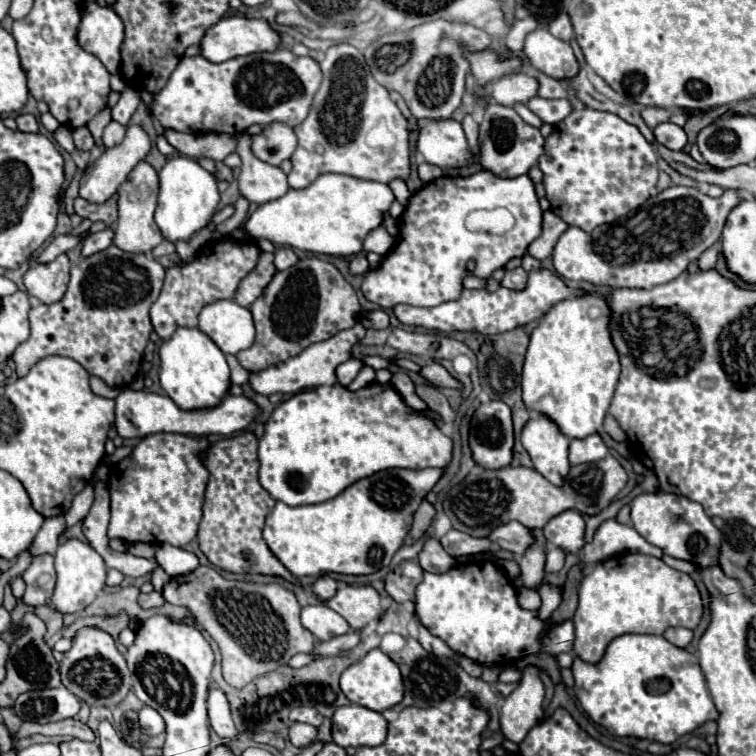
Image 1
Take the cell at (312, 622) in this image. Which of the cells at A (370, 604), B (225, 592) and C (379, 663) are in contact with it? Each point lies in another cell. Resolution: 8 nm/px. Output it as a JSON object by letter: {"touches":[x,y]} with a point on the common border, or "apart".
{"A":{"touches":[339,614]},"B":{"touches":[305,626]},"C":"apart"}

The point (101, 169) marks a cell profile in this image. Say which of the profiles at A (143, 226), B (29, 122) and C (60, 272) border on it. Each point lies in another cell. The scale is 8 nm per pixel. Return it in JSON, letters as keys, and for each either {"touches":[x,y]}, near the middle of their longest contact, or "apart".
{"A":{"touches":[128,175]},"B":"apart","C":"apart"}

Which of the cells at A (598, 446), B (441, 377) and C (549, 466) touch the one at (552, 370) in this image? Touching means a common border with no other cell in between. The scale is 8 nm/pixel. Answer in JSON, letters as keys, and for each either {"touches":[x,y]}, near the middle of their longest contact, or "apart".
{"A":{"touches":[585,437]},"B":"apart","C":{"touches":[552,423]}}

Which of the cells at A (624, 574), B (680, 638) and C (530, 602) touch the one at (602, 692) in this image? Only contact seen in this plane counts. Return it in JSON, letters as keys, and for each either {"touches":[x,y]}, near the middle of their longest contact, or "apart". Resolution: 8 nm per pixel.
{"A":{"touches":[612,640]},"B":{"touches":[674,644]},"C":"apart"}

